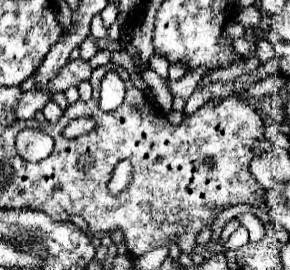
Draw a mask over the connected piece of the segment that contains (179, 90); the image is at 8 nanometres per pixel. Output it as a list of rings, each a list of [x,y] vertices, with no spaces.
[[[198,68],[196,72],[188,72],[182,80],[178,80],[178,82],[170,82],[170,92],[174,94],[174,96],[180,96],[180,98],[190,98],[190,94],[198,88],[198,84],[200,84],[200,80],[208,74],[210,70],[208,68]]]

